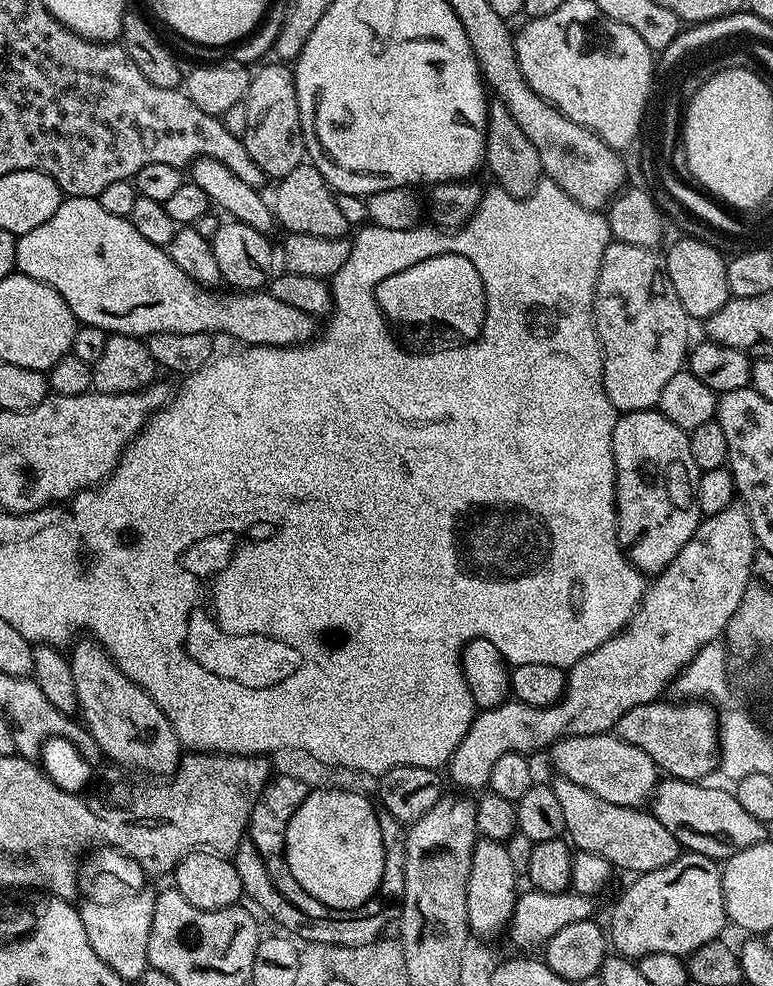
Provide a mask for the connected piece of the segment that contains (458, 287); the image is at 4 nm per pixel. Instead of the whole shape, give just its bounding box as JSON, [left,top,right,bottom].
[373,255,485,339]

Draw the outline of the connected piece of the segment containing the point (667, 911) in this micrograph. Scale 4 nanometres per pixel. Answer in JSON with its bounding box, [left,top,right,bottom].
[610,851,728,958]

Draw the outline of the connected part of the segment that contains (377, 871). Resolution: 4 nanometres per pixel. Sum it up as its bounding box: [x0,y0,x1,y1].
[283,788,384,914]

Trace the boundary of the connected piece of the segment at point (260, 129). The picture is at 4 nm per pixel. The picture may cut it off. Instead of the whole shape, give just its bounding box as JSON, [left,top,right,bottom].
[242,63,306,178]

